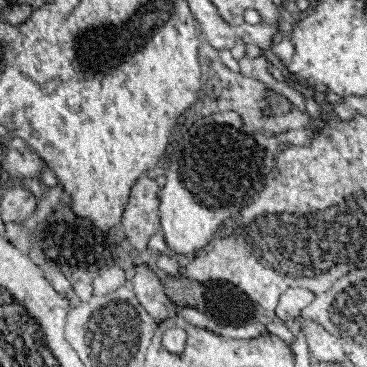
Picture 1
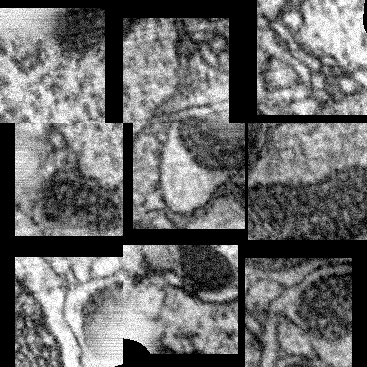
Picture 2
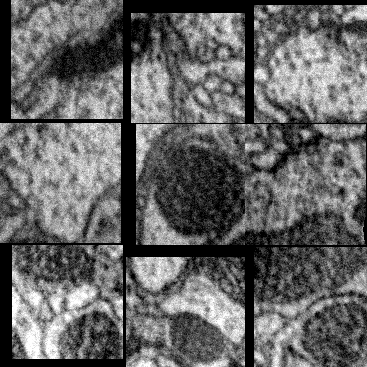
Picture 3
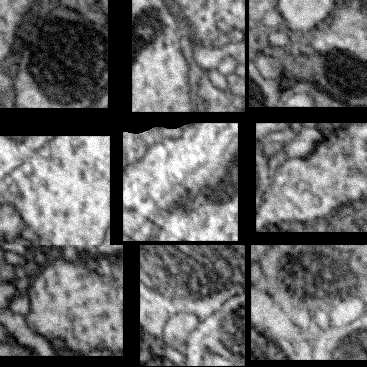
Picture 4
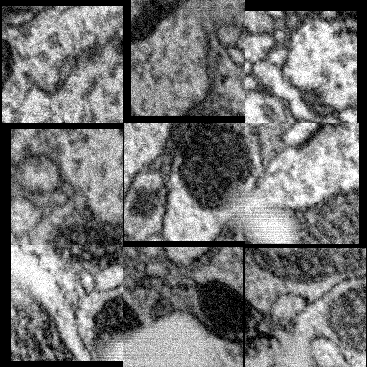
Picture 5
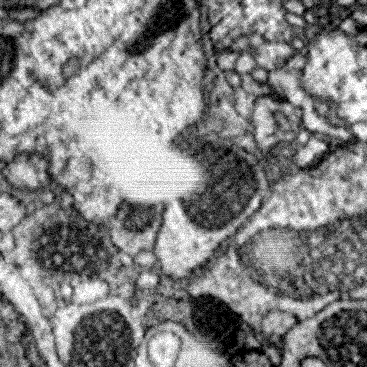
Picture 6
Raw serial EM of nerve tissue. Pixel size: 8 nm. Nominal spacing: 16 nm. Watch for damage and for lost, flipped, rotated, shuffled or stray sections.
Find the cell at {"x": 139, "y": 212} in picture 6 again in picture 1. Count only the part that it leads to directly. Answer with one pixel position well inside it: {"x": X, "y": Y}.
{"x": 141, "y": 219}

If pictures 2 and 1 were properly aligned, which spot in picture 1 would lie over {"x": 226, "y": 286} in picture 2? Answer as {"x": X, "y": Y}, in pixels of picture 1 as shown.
{"x": 249, "y": 322}

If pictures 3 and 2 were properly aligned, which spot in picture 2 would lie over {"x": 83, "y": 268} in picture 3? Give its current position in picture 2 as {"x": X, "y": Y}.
{"x": 109, "y": 216}

